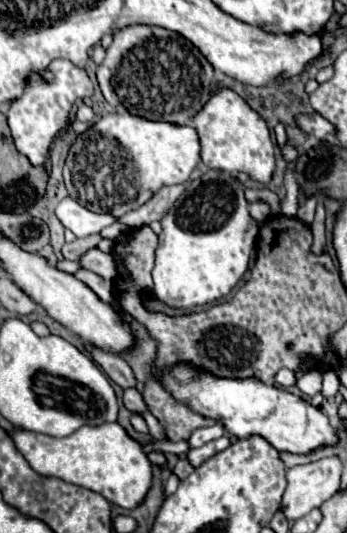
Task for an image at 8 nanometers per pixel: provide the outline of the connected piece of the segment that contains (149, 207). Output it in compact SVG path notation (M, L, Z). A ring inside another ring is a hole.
M188 182L180 184L180 186L160 188L144 206L140 206L138 210L126 212L124 216L118 218L118 222L126 224L128 228L138 228L142 224L150 224L154 220L160 220L172 208L172 202L176 202L176 198L184 192L184 186L188 186Z

